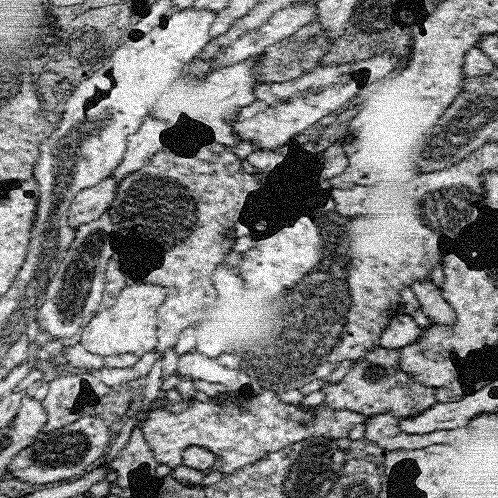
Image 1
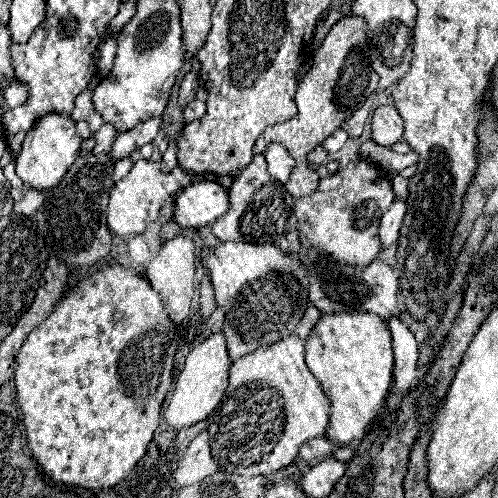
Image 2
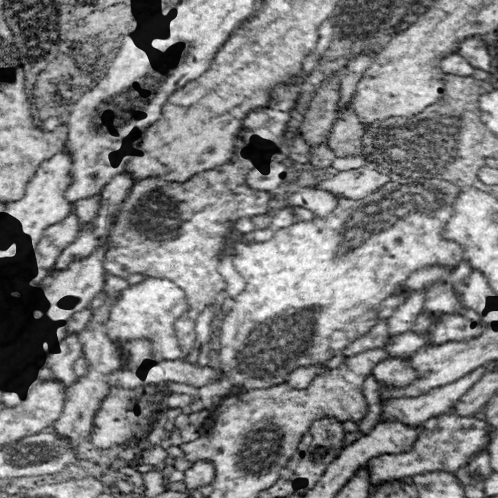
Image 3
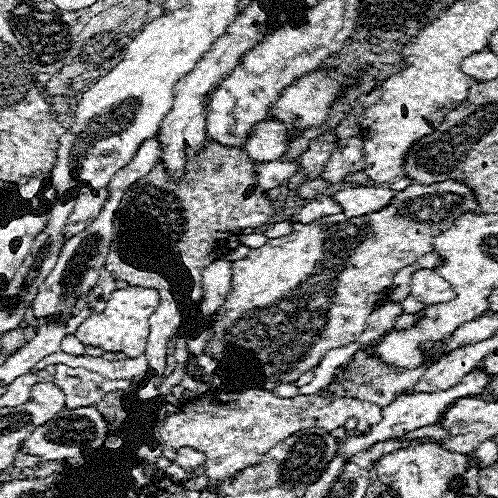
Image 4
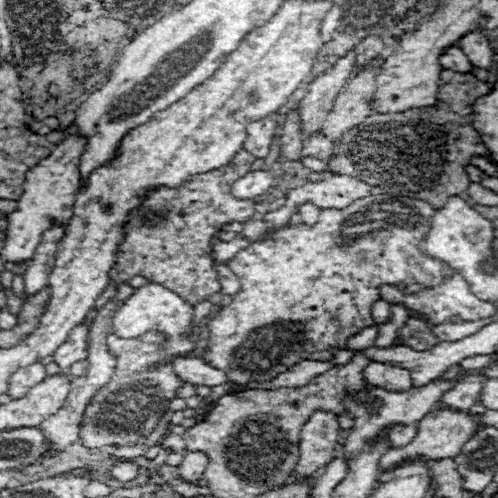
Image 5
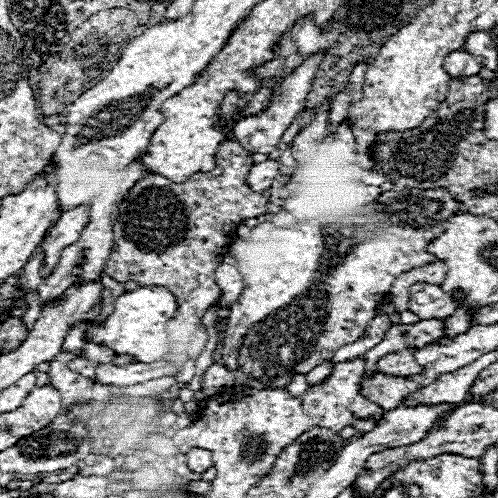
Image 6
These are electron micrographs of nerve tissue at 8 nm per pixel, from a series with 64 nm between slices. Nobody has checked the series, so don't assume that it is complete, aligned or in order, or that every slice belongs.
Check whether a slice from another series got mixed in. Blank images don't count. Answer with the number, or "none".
2

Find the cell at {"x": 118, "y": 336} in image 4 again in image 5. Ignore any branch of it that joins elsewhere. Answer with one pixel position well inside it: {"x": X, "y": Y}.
{"x": 154, "y": 307}

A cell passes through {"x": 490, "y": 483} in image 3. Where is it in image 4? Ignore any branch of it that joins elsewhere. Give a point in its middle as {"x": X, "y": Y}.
{"x": 487, "y": 453}

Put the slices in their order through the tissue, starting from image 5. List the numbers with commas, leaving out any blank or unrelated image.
5, 3, 6, 4, 1

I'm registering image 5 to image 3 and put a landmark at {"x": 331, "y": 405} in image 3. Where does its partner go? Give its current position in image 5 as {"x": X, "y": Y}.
{"x": 328, "y": 406}

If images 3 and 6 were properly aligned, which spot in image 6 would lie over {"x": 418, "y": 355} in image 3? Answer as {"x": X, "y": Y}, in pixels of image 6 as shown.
{"x": 412, "y": 351}

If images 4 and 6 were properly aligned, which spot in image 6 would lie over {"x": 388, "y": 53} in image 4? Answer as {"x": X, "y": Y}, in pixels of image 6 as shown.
{"x": 371, "y": 54}

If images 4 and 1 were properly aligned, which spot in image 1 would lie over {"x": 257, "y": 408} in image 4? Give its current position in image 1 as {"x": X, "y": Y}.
{"x": 268, "y": 411}

